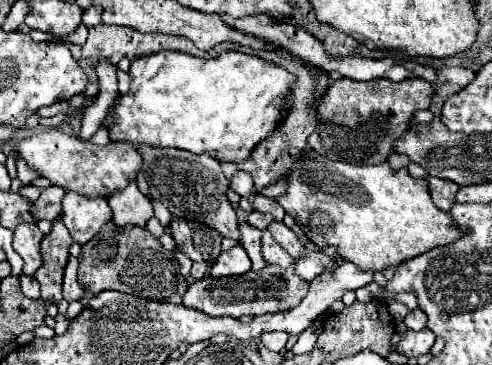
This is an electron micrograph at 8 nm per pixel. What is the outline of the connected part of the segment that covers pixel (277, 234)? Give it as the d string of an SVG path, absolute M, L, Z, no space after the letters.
M272 222L272 224L268 226L268 230L272 232L274 240L276 240L290 256L302 256L304 246L298 242L296 234L294 234L284 222Z

